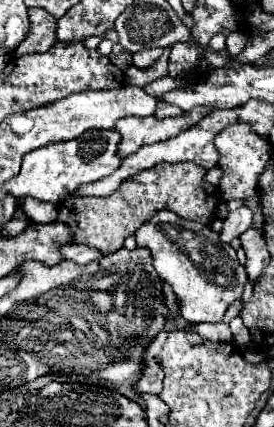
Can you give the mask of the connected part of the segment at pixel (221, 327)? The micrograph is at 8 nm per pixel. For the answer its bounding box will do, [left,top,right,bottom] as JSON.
[192,323,232,341]

